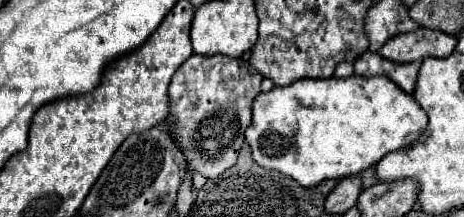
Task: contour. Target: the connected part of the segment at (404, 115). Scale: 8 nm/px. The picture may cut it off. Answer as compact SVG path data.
M350 76L298 80L284 88L260 92L254 98L252 122L244 136L258 166L278 170L300 186L310 188L322 180L358 174L386 154L412 146L426 124L424 110L388 78Z

